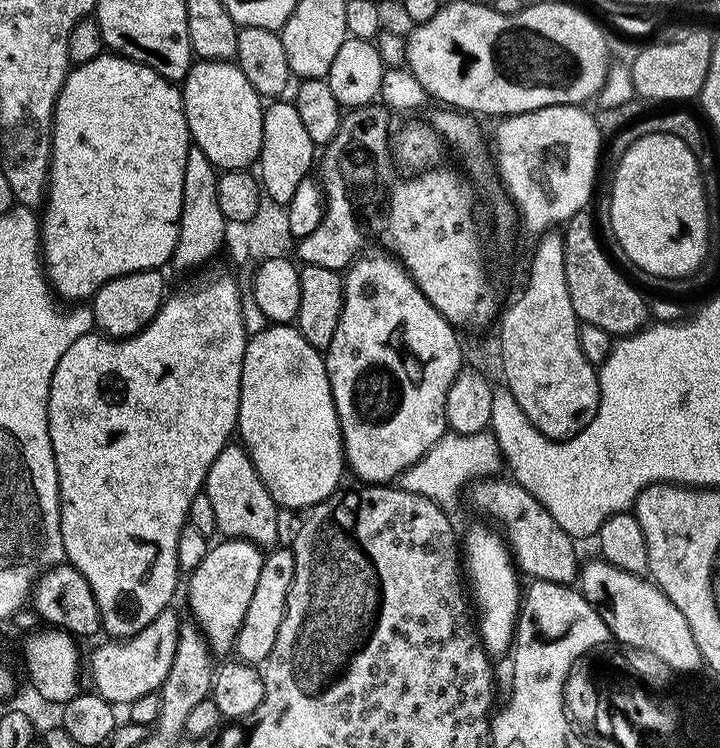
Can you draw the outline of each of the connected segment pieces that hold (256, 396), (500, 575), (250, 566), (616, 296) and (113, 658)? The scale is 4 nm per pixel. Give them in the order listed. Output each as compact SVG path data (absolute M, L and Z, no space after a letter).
M272 324L261 332L249 335L242 358L240 409L236 427L254 470L258 470L262 482L281 509L311 510L341 487L340 475L346 472L346 457L324 356L310 346L310 342L306 342L306 338L302 338L300 331L292 324Z
M476 524L462 536L462 552L466 557L466 576L470 581L470 596L478 613L478 631L489 657L497 658L513 647L516 622L522 603L522 584L516 581L518 569L514 557L501 533L495 527Z
M224 538L218 541L217 545L211 545L199 566L190 573L188 582L188 604L194 617L193 621L204 635L209 651L213 655L229 654L235 647L238 630L241 629L242 621L246 616L247 607L254 598L255 587L258 586L259 575L262 570L262 562L265 555L257 544L252 544L248 540L233 540Z
M591 211L575 212L563 225L564 237L564 265L566 266L566 287L570 290L570 306L574 306L574 314L580 324L590 323L609 333L613 338L631 336L639 332L650 320L650 304L644 296L612 265L610 257L604 253L600 245L600 236L596 233L596 220Z
M165 609L150 622L150 625L132 637L107 639L106 643L91 654L90 678L97 695L110 701L114 706L127 706L132 704L135 698L159 691L170 672L182 623L173 610Z

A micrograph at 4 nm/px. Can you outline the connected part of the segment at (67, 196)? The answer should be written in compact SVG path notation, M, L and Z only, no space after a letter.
M101 54L85 64L75 65L64 79L58 94L56 113L52 123L52 170L48 178L48 194L42 209L40 242L42 263L46 269L49 285L61 301L84 302L96 295L106 282L131 272L150 272L163 269L171 261L178 242L180 216L183 214L183 175L186 171L187 152L190 147L188 113L184 111L181 89L150 66L129 60L119 54Z

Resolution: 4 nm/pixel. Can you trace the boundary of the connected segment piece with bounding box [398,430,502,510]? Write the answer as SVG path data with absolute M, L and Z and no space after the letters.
M488 430L478 434L458 435L454 431L448 431L436 443L418 463L412 464L398 478L398 486L410 490L411 493L422 494L430 498L440 508L452 510L456 504L456 494L464 484L473 480L495 475L502 468L500 446L496 436Z

